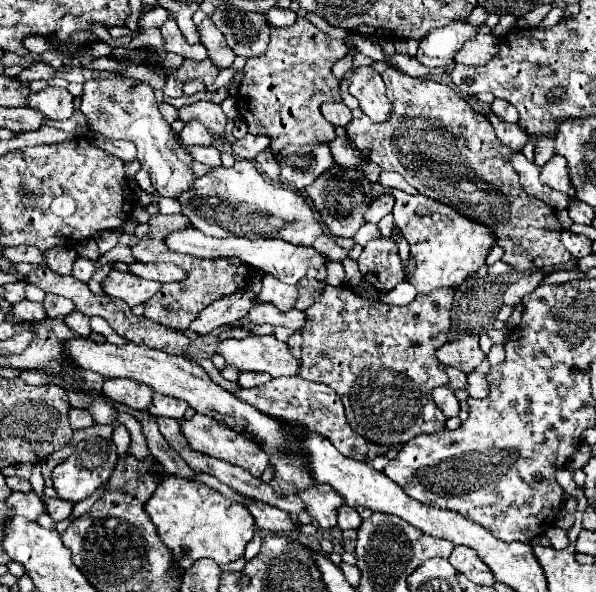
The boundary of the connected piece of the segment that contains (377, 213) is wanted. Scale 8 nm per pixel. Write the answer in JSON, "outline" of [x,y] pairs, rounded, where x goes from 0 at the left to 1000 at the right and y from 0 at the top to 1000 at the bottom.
{"outline":[[[636,328],[626,341],[622,341],[622,348],[619,348],[619,355],[616,355],[616,365],[612,365],[612,372],[616,375],[626,375],[626,378],[633,378],[643,365],[649,365],[656,355],[659,355],[659,345],[663,345],[663,334],[656,331],[656,328]]]}

